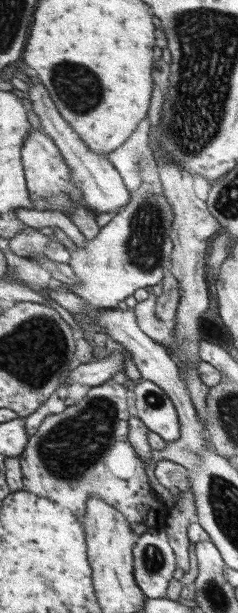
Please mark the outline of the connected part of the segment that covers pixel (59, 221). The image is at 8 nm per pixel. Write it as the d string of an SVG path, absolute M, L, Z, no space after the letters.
M16 208L16 210L18 210L18 218L23 220L32 230L56 226L63 230L77 247L86 247L87 240L85 236L64 211L52 211L45 208L34 208L32 210Z

